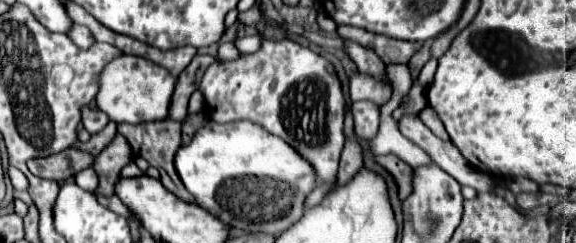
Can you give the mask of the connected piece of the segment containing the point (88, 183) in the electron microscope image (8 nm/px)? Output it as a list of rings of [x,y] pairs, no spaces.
[[[85,168],[83,172],[79,172],[77,176],[75,176],[75,182],[83,188],[83,190],[89,190],[89,192],[93,192],[95,188],[97,188],[97,174],[95,174],[95,170],[93,168]]]

